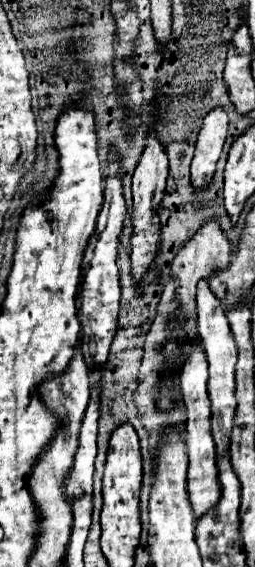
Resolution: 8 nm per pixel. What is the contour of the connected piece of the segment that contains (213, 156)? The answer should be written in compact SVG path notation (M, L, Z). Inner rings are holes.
M216 107L206 115L204 127L196 141L196 155L190 171L194 189L208 189L216 171L216 163L222 155L226 135L228 135L226 111L222 107Z

